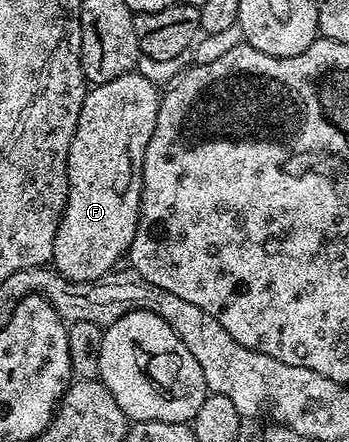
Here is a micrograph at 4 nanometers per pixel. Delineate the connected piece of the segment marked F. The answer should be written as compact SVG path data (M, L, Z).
M137 71L87 92L72 147L68 147L66 210L56 231L52 258L53 268L69 281L100 279L129 254L140 215L144 151L156 127L159 100L159 86Z

